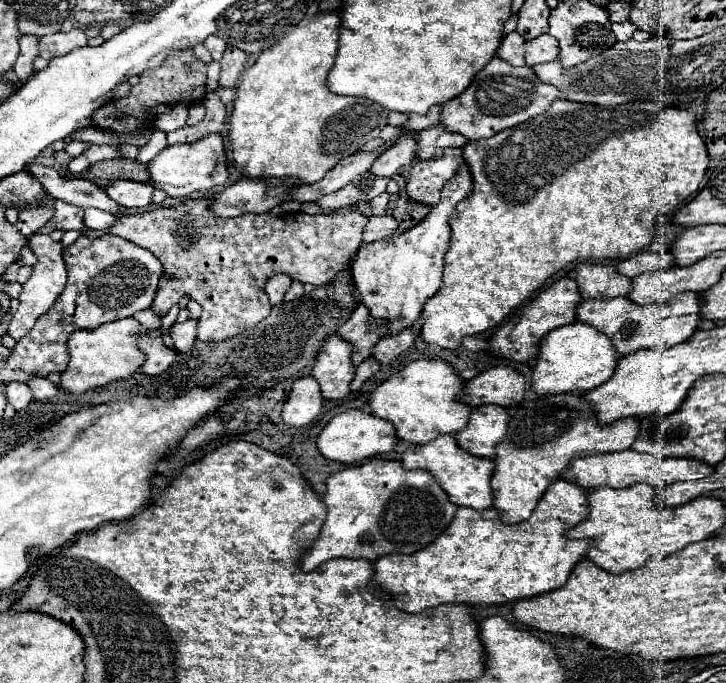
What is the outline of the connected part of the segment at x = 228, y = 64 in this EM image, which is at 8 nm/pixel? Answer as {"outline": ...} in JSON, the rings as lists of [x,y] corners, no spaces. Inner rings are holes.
{"outline":[[[228,47],[226,49],[226,61],[220,61],[222,65],[222,73],[220,73],[220,85],[222,87],[236,87],[240,73],[244,71],[244,63],[246,63],[246,53],[236,49],[236,47]]]}

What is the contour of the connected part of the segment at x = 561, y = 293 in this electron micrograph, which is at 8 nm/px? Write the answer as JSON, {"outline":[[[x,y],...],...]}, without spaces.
{"outline":[[[560,279],[556,283],[552,283],[550,287],[546,287],[544,291],[540,291],[534,299],[530,299],[510,321],[506,321],[492,337],[490,345],[492,349],[502,355],[502,357],[508,357],[508,359],[514,359],[514,361],[528,361],[532,357],[538,355],[538,349],[540,349],[540,341],[554,329],[558,327],[564,327],[564,325],[572,325],[576,319],[576,309],[582,301],[582,295],[578,291],[578,283],[574,279]]]}

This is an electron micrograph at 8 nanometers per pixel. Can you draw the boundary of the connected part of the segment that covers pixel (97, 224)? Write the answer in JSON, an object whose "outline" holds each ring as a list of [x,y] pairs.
{"outline":[[[100,209],[84,211],[84,225],[88,229],[108,229],[114,225],[114,221],[116,221],[116,217],[112,217],[112,213],[104,213]]]}

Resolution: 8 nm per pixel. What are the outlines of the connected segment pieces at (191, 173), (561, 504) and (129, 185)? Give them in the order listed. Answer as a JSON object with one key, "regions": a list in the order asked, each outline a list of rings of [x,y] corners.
{"regions":[[[[214,133],[196,143],[166,147],[148,163],[148,173],[150,183],[156,189],[162,189],[168,197],[188,197],[196,191],[210,191],[214,187],[220,187],[228,179],[222,137]]],[[[558,479],[554,485],[548,487],[544,497],[540,499],[540,505],[534,509],[532,517],[508,525],[500,519],[500,513],[490,507],[486,511],[476,511],[472,507],[460,507],[456,511],[456,517],[452,519],[452,525],[428,547],[412,553],[412,555],[384,555],[374,565],[374,579],[372,579],[372,591],[376,595],[390,593],[396,599],[396,605],[410,613],[420,613],[432,607],[440,607],[446,603],[506,603],[506,601],[518,601],[532,595],[540,595],[546,591],[554,591],[564,587],[572,567],[586,557],[592,541],[590,539],[568,539],[566,533],[576,527],[580,521],[584,521],[590,515],[590,501],[588,501],[588,489]]],[[[114,181],[106,193],[120,205],[128,209],[144,209],[152,203],[154,187],[150,183],[138,183],[138,181]]]]}

